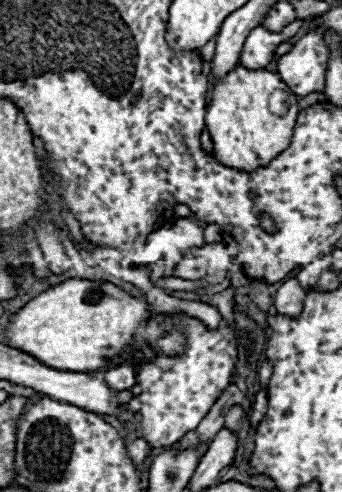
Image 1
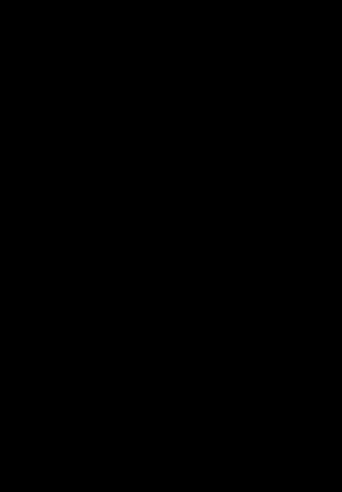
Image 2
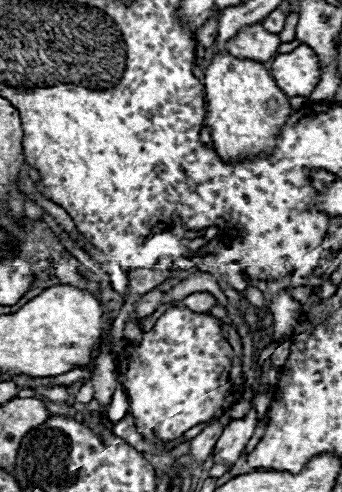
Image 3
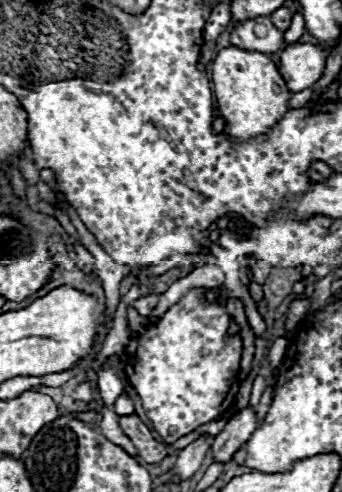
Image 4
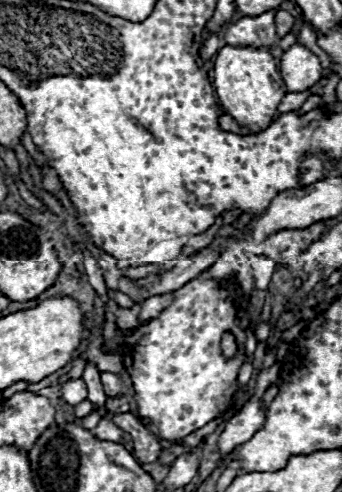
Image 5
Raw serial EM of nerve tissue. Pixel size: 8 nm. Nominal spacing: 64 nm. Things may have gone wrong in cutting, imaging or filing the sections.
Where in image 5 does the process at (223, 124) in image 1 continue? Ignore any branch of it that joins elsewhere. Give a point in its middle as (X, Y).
(247, 79)

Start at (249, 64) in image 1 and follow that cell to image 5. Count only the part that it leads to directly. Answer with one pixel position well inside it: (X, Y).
(251, 31)

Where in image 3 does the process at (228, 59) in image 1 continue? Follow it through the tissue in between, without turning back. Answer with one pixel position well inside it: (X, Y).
(257, 8)

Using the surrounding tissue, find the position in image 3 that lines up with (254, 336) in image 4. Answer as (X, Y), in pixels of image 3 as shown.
(247, 340)

